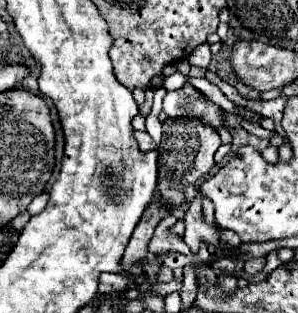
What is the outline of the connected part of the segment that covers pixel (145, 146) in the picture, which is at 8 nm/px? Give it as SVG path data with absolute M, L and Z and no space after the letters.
M135 132L133 136L135 136L137 146L139 146L141 152L151 152L151 150L155 150L155 142L153 142L153 138L151 138L147 132Z

